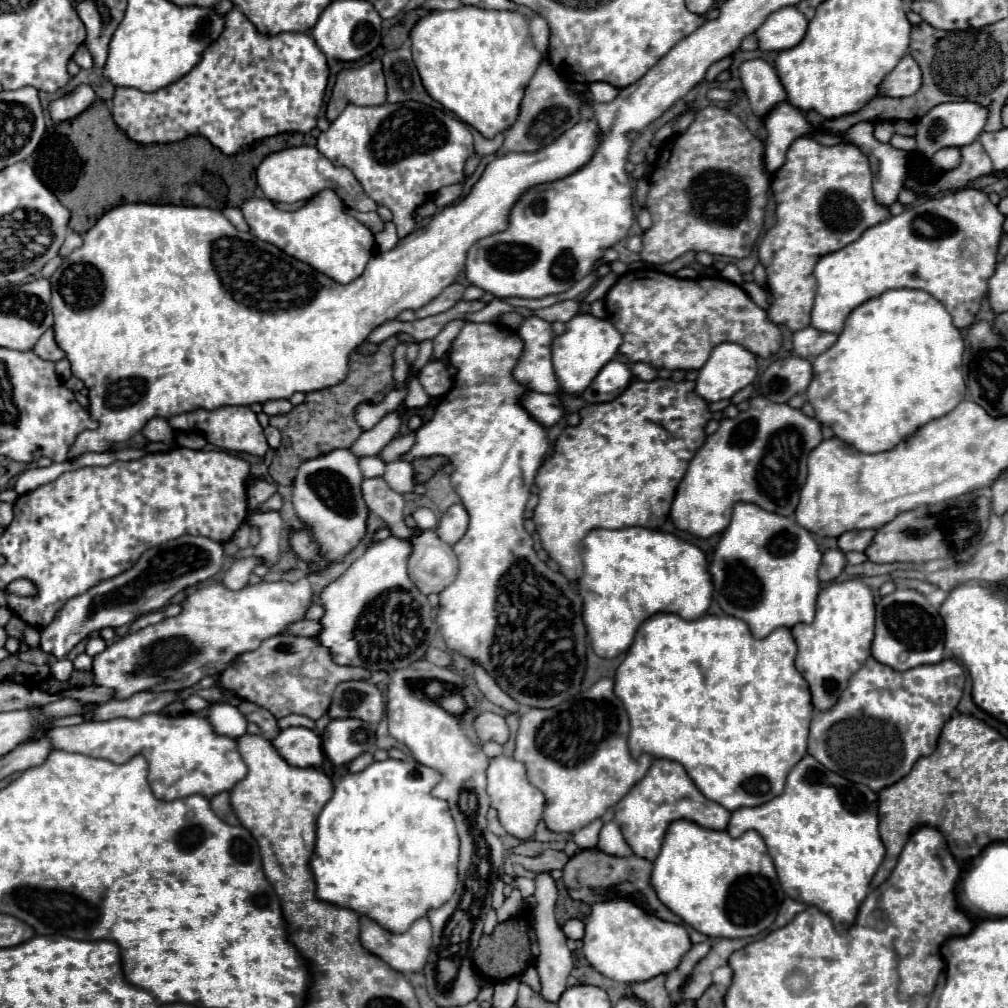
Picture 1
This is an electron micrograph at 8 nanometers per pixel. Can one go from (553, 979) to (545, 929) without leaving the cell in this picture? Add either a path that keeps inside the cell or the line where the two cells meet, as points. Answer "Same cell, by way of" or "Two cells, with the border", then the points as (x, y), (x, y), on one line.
Same cell, by way of (556, 975)

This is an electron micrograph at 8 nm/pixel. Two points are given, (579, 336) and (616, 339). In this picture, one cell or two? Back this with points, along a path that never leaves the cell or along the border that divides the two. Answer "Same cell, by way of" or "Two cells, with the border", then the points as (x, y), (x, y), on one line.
Same cell, by way of (576, 342), (604, 348)

